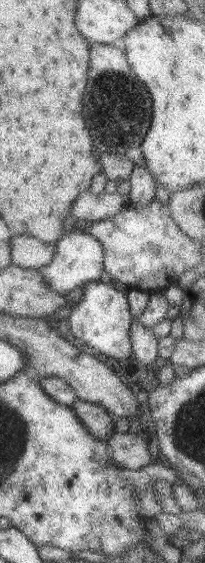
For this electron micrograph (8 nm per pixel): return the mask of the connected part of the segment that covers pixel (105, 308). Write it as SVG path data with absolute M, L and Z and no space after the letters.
M100 280L84 283L82 291L82 299L66 317L71 334L106 357L120 360L128 358L131 354L128 329L134 319L130 317L124 293Z

